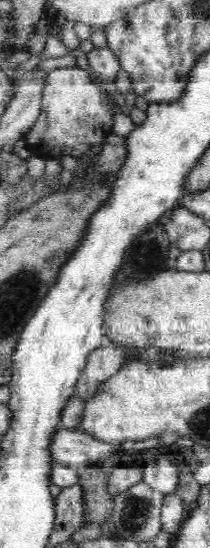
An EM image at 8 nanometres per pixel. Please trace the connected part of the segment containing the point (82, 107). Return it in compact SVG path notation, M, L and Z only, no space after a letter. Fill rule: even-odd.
M79 67L48 71L42 89L40 116L24 140L32 154L45 158L82 156L92 146L102 144L110 134L114 109L108 93L92 82L92 77Z

